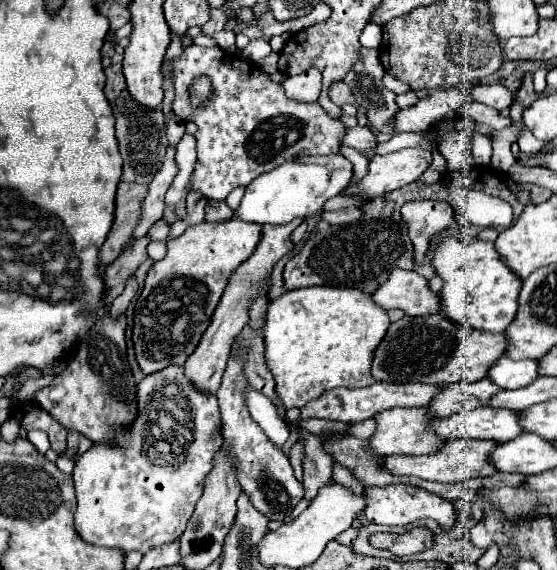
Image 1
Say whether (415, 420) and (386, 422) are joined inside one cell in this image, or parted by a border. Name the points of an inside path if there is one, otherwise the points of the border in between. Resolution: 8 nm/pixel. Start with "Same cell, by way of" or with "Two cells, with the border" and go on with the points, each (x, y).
Same cell, by way of (398, 414)

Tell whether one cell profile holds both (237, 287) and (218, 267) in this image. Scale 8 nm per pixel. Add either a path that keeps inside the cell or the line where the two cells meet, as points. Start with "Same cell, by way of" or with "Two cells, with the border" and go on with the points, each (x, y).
Two cells, with the border (205, 331), (209, 327), (213, 313), (227, 288), (231, 273), (243, 261), (251, 257), (252, 252), (255, 251), (256, 244), (259, 243), (260, 232)

